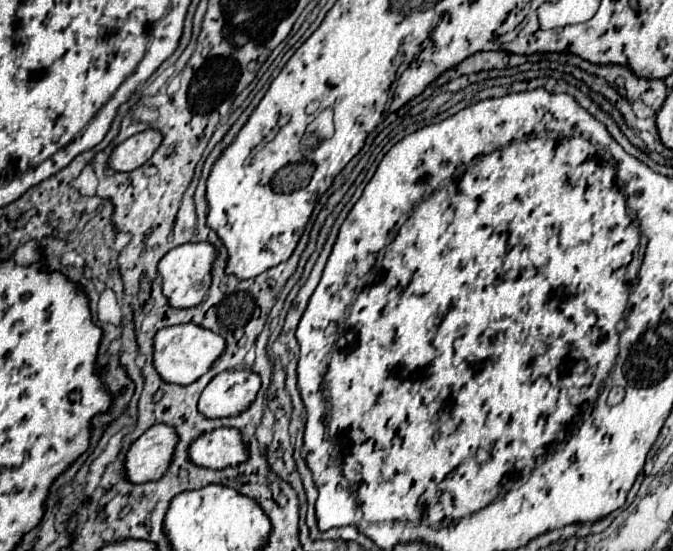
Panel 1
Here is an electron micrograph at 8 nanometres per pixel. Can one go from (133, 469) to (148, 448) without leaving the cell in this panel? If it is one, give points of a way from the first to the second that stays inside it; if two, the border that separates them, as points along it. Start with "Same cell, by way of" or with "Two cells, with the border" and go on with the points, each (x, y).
Same cell, by way of (140, 457)

